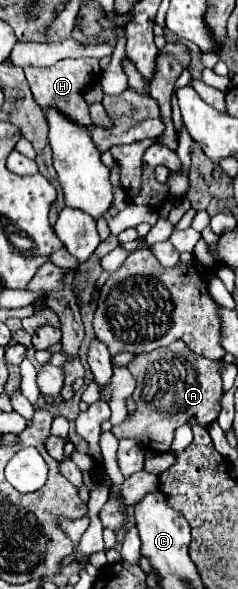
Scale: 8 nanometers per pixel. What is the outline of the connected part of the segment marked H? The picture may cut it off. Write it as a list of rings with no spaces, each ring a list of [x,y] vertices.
[[[81,57],[81,59],[63,59],[51,67],[27,67],[25,69],[29,87],[33,91],[33,99],[35,103],[43,109],[43,113],[49,111],[49,107],[57,109],[61,115],[65,115],[67,119],[71,119],[73,123],[81,125],[81,127],[93,127],[91,115],[89,115],[89,107],[83,99],[83,89],[87,89],[89,85],[97,83],[101,77],[101,69],[99,69],[99,59],[91,59],[91,57]]]

